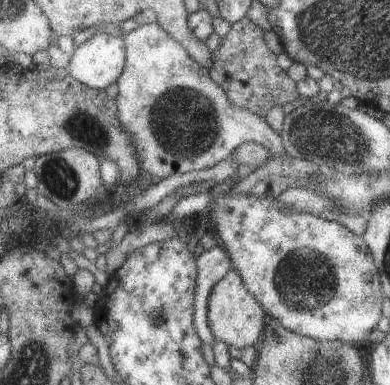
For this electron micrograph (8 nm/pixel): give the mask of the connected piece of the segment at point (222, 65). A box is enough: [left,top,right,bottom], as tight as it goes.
[211,17,299,118]

